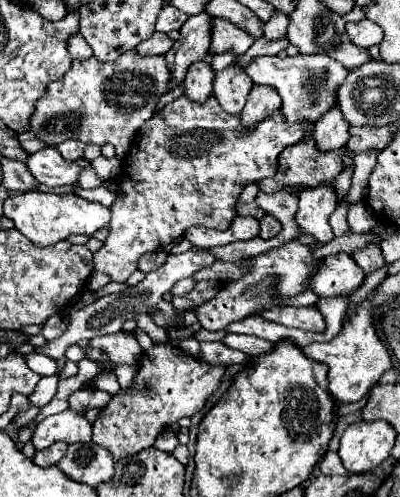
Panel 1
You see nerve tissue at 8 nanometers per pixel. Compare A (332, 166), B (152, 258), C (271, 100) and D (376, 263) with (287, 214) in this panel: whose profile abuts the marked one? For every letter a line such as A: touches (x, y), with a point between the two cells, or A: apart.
A: touches (271, 192)
B: apart
C: apart
D: apart

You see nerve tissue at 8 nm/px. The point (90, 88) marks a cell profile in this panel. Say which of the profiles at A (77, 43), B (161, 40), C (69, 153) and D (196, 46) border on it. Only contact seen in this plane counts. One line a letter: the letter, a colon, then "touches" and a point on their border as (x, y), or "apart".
A: touches (83, 59)
B: touches (147, 55)
C: touches (71, 138)
D: touches (169, 70)

